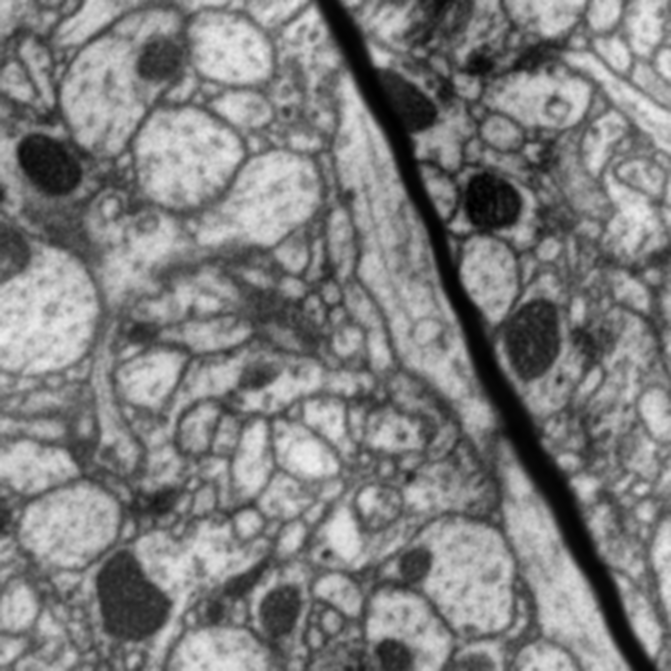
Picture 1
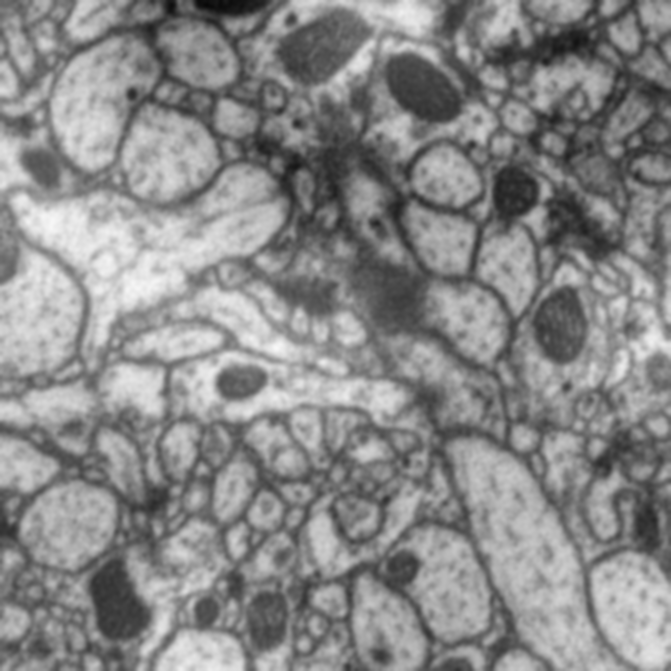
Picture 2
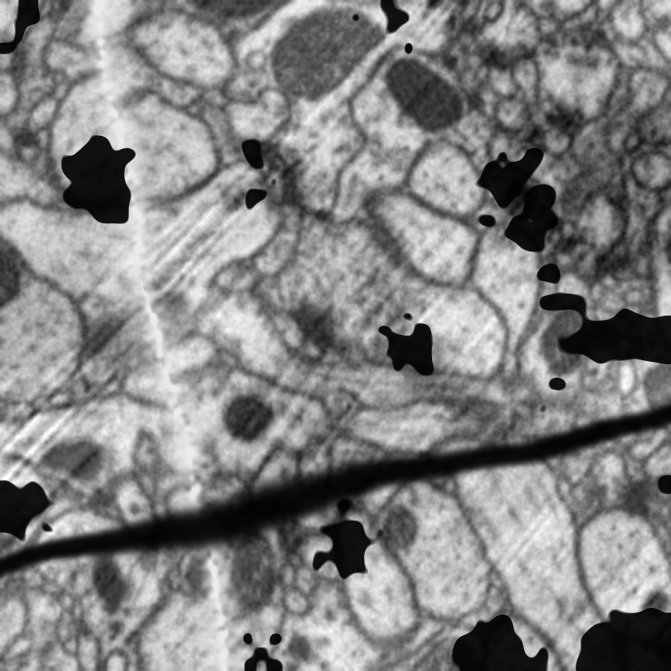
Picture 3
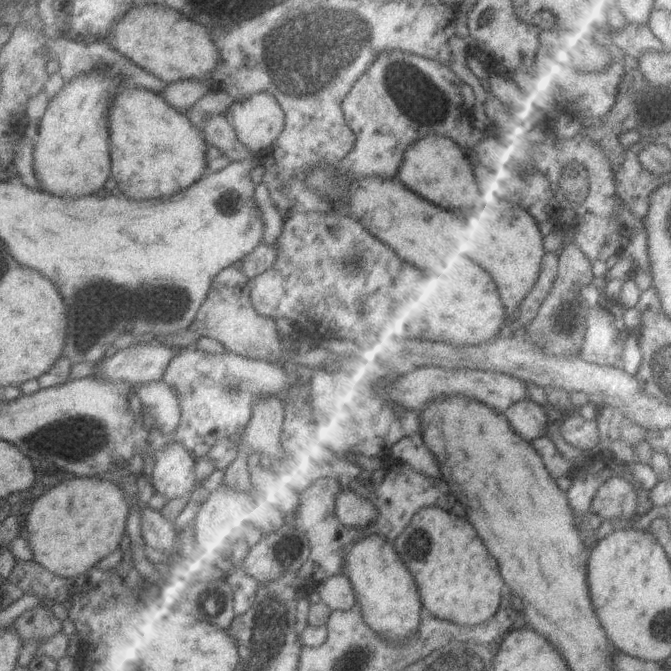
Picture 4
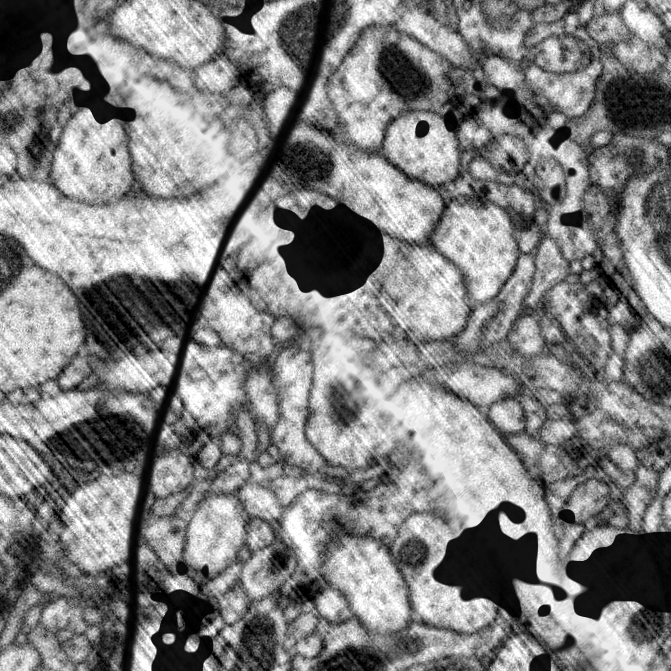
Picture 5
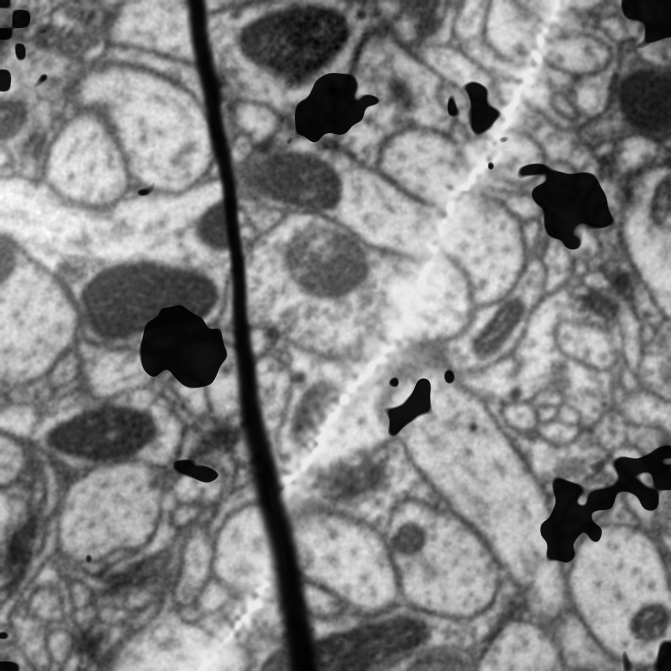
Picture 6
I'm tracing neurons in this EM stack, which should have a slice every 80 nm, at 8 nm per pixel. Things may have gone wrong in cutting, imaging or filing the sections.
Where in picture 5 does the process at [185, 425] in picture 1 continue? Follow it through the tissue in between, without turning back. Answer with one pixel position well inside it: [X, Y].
[173, 470]

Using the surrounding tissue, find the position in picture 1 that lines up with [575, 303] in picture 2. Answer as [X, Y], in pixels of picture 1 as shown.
[552, 314]

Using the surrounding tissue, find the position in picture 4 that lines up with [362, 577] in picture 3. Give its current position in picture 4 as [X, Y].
[374, 600]

